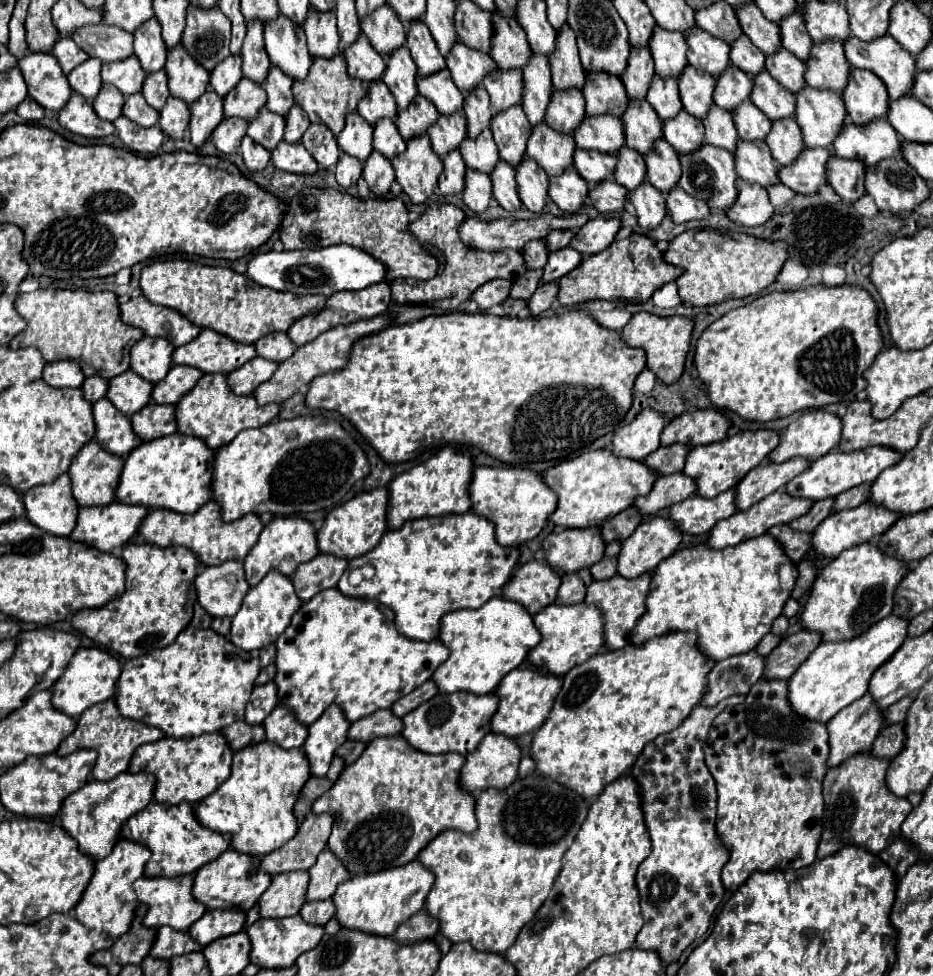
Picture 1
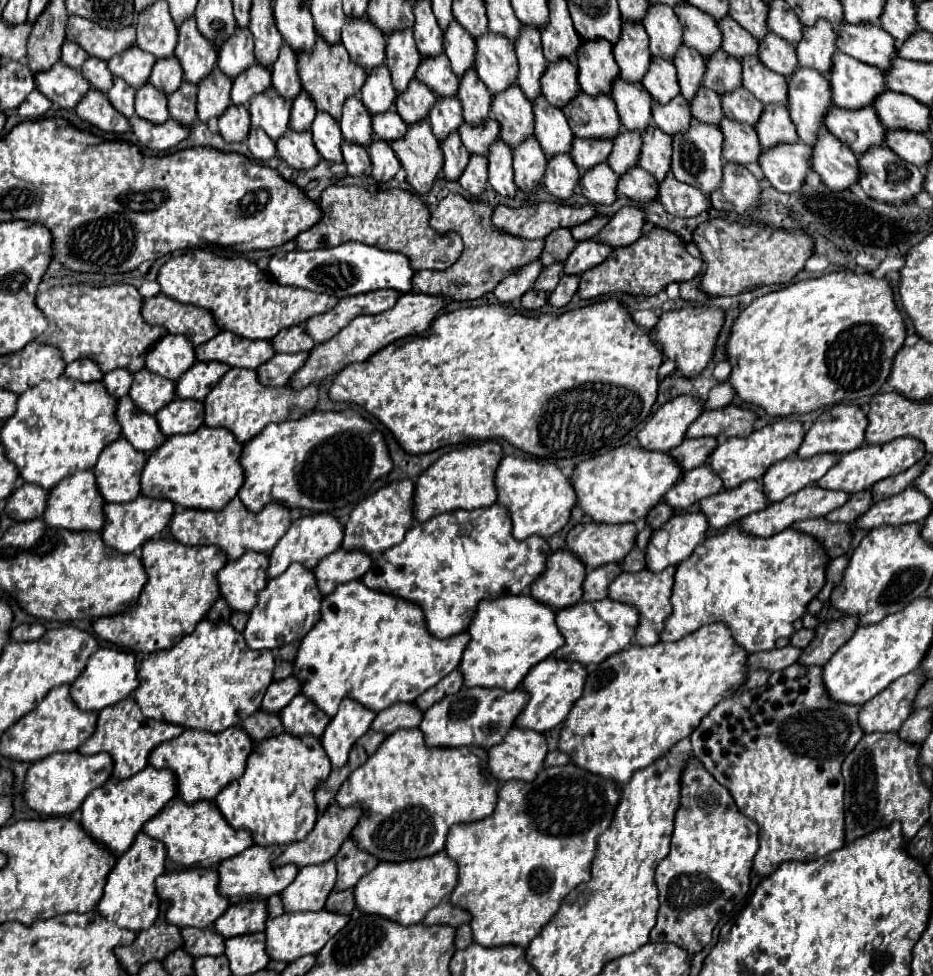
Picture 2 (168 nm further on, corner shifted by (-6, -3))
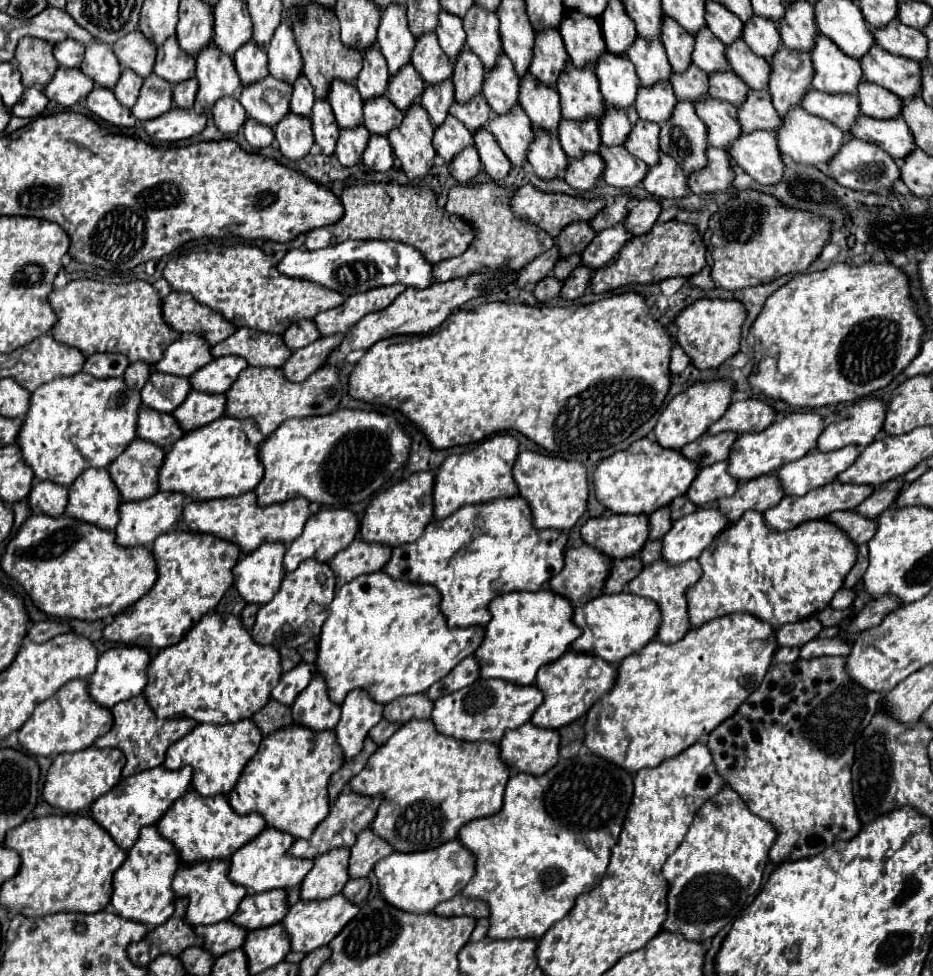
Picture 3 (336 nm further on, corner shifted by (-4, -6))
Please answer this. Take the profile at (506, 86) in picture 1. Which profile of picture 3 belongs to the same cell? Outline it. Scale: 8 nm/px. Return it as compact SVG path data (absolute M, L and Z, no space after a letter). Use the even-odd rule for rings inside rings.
M474 3L464 17L464 31L468 35L466 47L480 57L484 69L492 69L496 57L502 53L498 15L492 11L484 11L484 7L476 7Z

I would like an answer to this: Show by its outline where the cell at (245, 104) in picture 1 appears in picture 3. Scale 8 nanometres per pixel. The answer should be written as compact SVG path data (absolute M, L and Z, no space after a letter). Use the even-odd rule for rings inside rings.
M248 41L240 51L236 51L234 63L236 63L236 71L240 75L242 85L256 83L256 79L264 79L268 75L266 49L256 45L254 41Z

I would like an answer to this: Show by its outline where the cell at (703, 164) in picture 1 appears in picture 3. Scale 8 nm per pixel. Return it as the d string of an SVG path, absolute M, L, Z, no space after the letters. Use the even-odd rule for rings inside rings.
M676 103L672 117L662 125L660 149L674 157L686 175L706 165L706 125L694 111L692 103Z

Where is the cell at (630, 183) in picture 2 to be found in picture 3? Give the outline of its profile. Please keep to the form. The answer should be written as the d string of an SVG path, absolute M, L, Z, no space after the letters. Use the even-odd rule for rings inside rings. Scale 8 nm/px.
M600 145L600 151L598 155L604 159L606 167L604 167L604 175L602 179L612 185L612 187L622 187L622 189L628 189L628 187L636 187L644 175L648 173L648 165L642 161L642 159L636 159L632 153L628 153L624 147L604 147Z

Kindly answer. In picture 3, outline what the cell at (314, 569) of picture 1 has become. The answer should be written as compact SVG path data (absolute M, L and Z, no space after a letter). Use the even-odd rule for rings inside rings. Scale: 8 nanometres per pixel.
M356 537L348 549L342 549L330 561L336 575L336 587L350 583L358 575L380 571L390 557L392 547L384 547L382 543L364 543L360 537Z

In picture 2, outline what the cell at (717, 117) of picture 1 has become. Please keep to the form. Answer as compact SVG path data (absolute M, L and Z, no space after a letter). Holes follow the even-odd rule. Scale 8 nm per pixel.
M702 86L702 90L696 94L690 108L692 108L692 116L696 120L720 128L724 112L722 112L722 100L720 100L720 96L716 92L710 92L708 88Z

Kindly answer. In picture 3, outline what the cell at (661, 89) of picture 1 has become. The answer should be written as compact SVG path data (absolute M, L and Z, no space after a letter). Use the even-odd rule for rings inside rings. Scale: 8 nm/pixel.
M638 37L634 47L628 49L628 57L636 65L636 75L644 87L650 87L660 79L668 79L672 73L660 39L656 43L648 43L648 39Z

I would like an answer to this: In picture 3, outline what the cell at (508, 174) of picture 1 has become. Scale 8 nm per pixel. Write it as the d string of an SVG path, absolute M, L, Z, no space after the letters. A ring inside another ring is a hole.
M482 127L476 135L474 135L474 147L478 149L478 155L482 159L482 165L484 165L484 171L494 179L494 181L502 181L512 163L508 161L508 157L504 155L504 151L500 149L500 145L496 143L494 135Z

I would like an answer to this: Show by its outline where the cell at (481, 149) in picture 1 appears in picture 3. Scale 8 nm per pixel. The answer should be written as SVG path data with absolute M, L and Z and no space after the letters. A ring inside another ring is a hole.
M476 95L476 99L468 101L468 103L454 103L450 115L454 115L456 119L460 119L472 133L480 127L484 127L490 119L490 107L484 99L484 95Z

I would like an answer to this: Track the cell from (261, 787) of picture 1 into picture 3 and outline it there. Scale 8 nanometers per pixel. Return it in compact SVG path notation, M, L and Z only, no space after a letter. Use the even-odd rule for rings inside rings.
M284 727L276 735L266 735L258 753L242 771L230 793L236 813L260 813L268 827L276 827L292 837L308 839L330 811L328 779L344 763L344 753L336 743L334 731L308 731L308 727Z

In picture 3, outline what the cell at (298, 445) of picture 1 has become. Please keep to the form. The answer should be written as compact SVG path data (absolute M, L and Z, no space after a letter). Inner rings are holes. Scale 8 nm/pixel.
M338 409L328 415L288 419L260 445L264 479L254 489L260 505L294 497L346 507L368 499L404 467L412 439L392 415L374 409Z

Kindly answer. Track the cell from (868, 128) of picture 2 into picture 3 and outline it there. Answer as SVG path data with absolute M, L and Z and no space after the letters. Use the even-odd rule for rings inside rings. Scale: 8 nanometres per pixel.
M810 89L800 105L808 113L834 123L844 133L850 133L850 127L860 115L856 95L820 95L820 91Z

